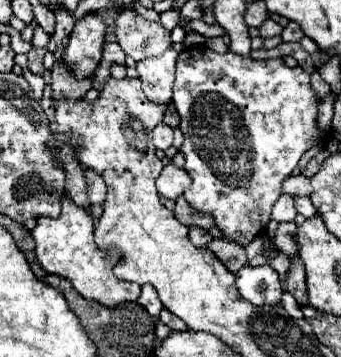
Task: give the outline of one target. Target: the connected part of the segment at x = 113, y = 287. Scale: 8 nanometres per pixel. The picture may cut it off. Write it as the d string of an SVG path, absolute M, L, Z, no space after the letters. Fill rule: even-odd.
M65 197L61 205L63 205L63 211L57 219L39 217L37 227L31 231L37 243L37 249L35 249L37 261L43 267L43 271L71 281L73 287L85 299L93 299L105 307L121 305L123 301L137 301L141 287L129 285L127 281L121 281L113 275L113 267L121 261L119 249L115 247L115 255L99 249L93 241L93 219L85 213L85 209L73 205L69 197Z

